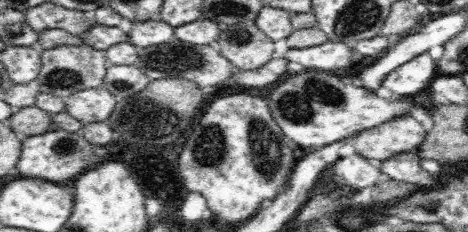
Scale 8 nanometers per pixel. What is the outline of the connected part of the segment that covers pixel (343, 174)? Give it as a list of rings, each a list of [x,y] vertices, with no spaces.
[[[355,152],[333,163],[333,180],[337,186],[351,186],[356,191],[371,188],[379,182],[382,171],[377,161],[372,161]]]

